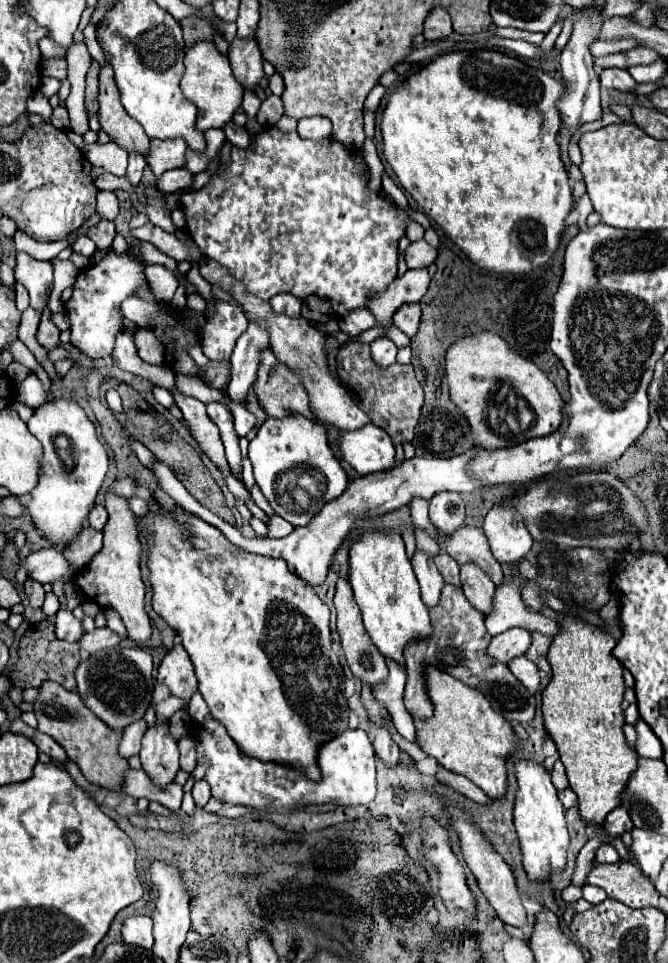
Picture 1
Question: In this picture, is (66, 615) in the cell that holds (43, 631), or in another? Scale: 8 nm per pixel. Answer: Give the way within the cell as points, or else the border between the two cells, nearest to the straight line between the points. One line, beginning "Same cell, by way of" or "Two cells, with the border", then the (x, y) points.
Two cells, with the border (54, 620), (55, 635), (60, 640), (78, 643)

